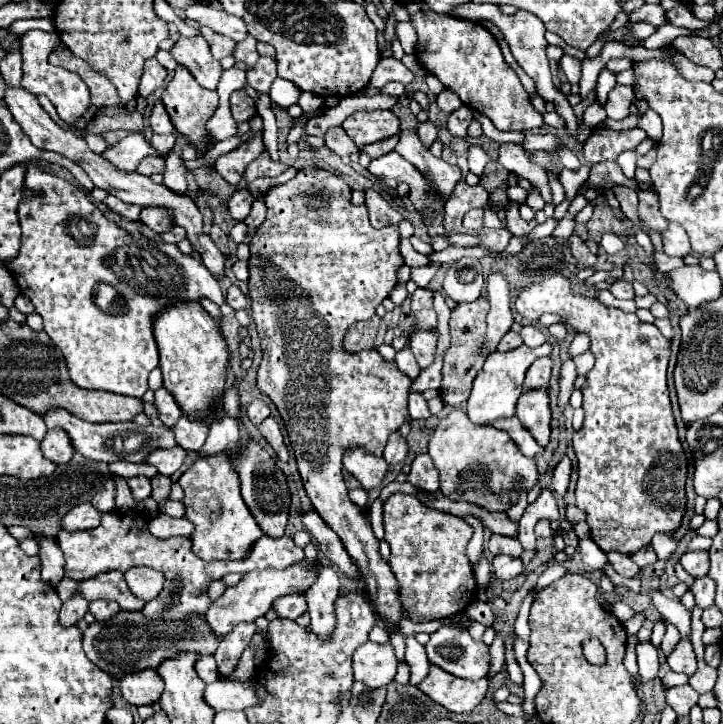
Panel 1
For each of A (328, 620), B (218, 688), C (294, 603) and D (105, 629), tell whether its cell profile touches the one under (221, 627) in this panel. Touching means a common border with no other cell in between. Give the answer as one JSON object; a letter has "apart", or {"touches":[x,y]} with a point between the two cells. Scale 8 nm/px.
{"A":{"touches":[314,580]},"B":"apart","C":{"touches":[286,595]},"D":{"touches":[211,627]}}

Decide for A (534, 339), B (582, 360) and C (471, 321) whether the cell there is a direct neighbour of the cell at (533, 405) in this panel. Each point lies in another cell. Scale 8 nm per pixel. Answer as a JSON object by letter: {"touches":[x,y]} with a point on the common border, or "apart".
{"A":"apart","B":"apart","C":"apart"}

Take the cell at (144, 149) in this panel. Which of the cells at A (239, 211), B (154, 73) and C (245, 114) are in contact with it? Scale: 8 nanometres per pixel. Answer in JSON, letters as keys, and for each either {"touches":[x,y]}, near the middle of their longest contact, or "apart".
{"A":"apart","B":"apart","C":"apart"}

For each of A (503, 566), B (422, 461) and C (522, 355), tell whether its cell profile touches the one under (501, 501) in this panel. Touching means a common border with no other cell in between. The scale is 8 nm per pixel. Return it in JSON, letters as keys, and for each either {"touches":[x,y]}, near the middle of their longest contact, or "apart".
{"A":"apart","B":{"touches":[436,469]},"C":{"touches":[473,421]}}

